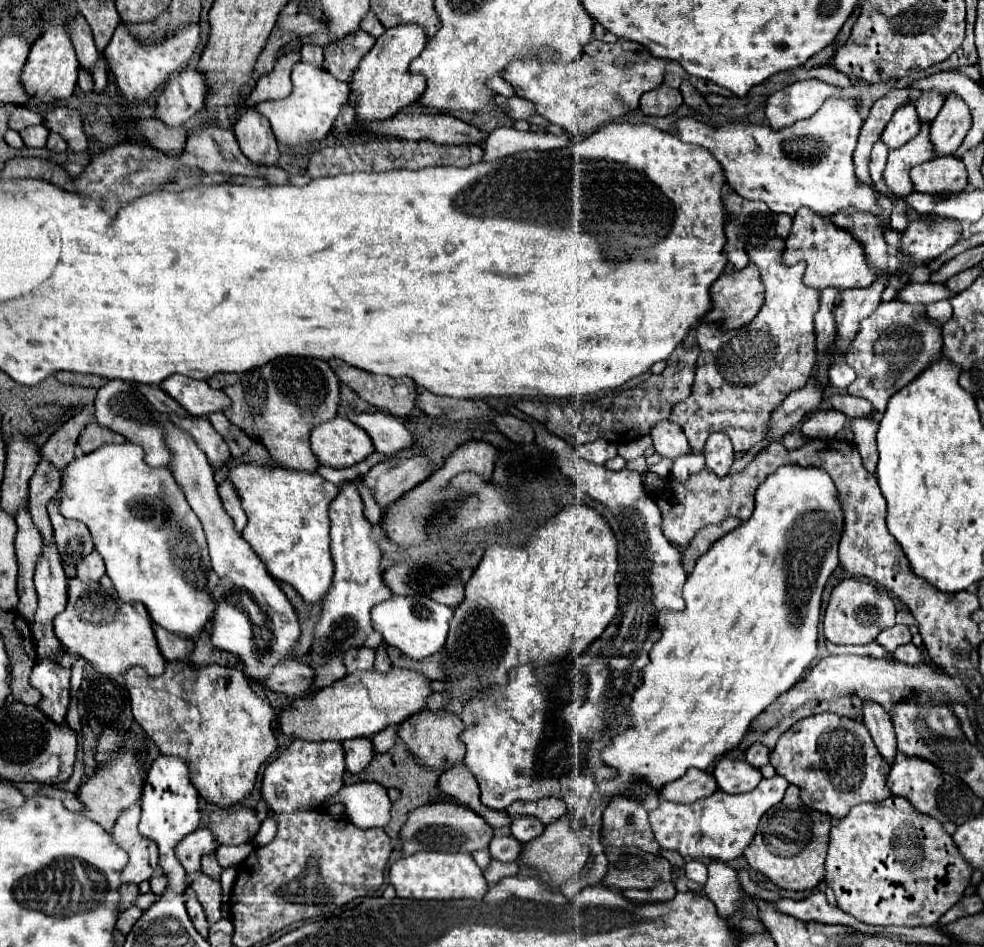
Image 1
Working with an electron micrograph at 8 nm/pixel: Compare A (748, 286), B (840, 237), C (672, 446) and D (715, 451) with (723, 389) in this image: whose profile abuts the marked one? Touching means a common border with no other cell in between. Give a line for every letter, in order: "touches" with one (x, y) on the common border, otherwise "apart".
A: touches (757, 311)
B: touches (795, 263)
C: touches (683, 432)
D: touches (726, 435)

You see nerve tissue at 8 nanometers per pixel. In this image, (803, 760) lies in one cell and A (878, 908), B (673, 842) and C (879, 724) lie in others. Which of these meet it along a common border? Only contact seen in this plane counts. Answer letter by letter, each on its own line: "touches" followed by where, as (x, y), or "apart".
A: touches (862, 803)
B: touches (784, 777)
C: touches (875, 744)

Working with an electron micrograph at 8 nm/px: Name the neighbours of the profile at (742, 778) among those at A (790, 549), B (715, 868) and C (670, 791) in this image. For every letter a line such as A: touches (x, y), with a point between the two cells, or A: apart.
A: touches (718, 758)
B: apart
C: touches (715, 781)

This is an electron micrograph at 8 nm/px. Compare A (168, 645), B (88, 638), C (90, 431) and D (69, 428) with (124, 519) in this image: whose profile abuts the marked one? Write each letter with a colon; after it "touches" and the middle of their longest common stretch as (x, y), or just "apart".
A: touches (172, 632)
B: touches (136, 601)
C: touches (102, 446)
D: touches (69, 463)

